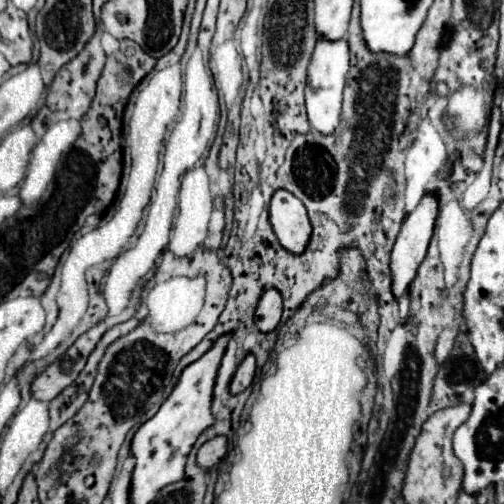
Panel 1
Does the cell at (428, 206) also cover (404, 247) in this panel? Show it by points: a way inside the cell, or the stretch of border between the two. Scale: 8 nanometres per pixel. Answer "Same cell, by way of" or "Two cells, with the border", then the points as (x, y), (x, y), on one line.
Same cell, by way of (418, 227)

